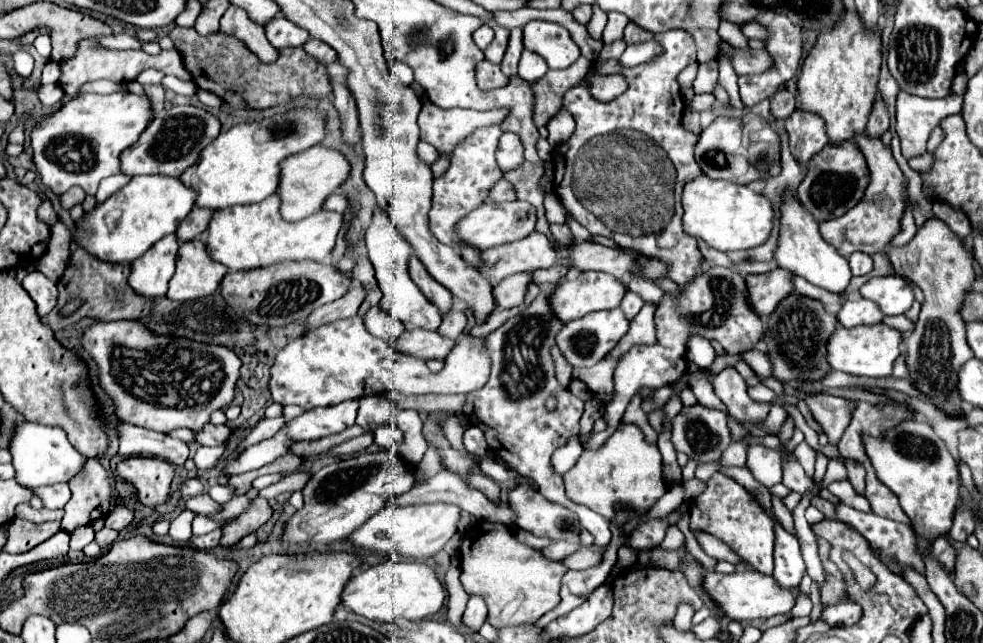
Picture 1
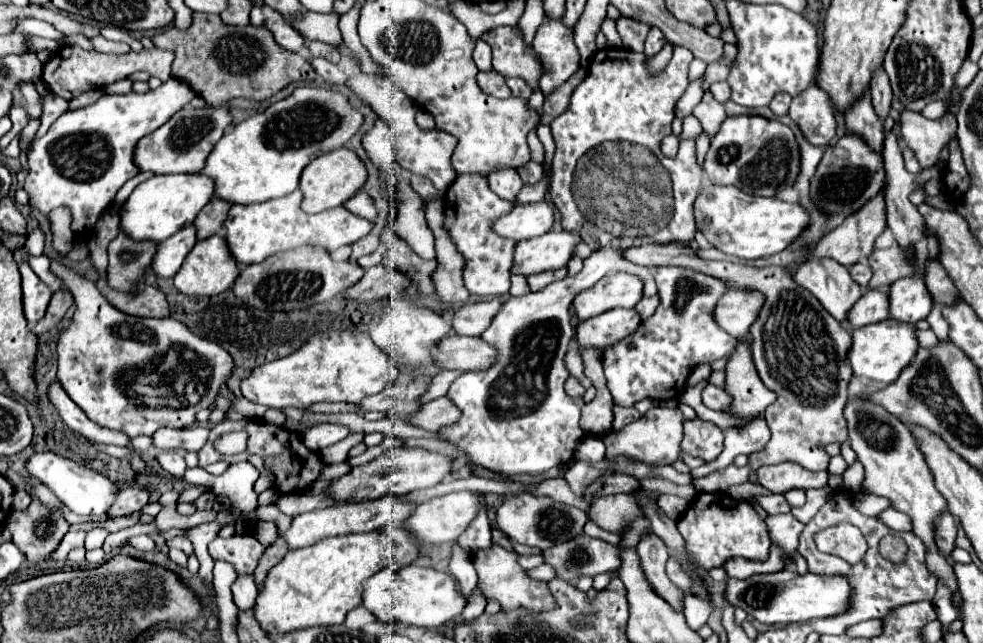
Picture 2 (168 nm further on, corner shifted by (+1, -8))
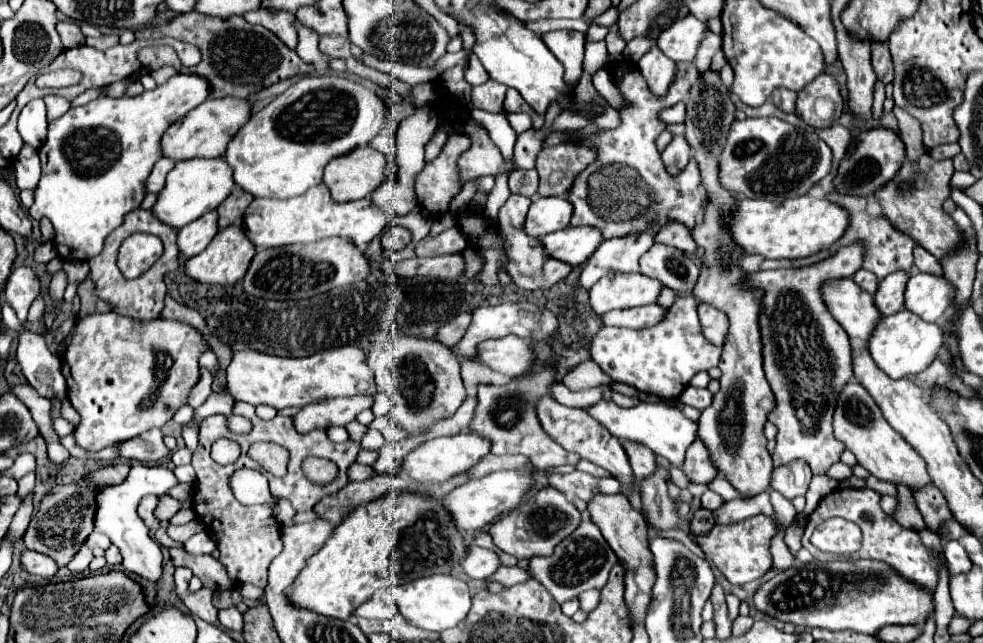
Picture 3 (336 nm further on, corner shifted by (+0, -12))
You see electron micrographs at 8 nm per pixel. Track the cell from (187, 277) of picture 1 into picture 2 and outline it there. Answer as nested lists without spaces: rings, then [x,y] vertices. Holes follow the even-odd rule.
[[[212,235],[204,241],[198,241],[192,247],[192,251],[184,259],[180,271],[174,275],[174,287],[180,293],[190,295],[190,297],[214,297],[214,295],[224,293],[226,289],[230,289],[234,279],[238,277],[238,273],[240,273],[240,269],[234,263],[234,259],[232,259],[226,243],[224,243],[224,237]]]

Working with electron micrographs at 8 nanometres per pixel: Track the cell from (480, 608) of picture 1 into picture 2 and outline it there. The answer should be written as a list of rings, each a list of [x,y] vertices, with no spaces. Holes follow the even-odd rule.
[[[458,543],[452,545],[452,557],[450,557],[450,573],[452,577],[458,581],[458,591],[464,595],[464,599],[468,601],[474,593],[474,587],[478,583],[476,579],[476,571],[472,567],[470,557],[462,551],[462,547]]]

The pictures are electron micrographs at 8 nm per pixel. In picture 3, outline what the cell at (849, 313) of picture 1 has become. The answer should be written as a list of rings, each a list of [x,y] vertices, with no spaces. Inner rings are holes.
[[[895,271],[879,283],[879,289],[875,293],[875,305],[879,305],[879,311],[885,317],[897,313],[905,305],[907,281],[909,281],[909,275],[905,271]]]

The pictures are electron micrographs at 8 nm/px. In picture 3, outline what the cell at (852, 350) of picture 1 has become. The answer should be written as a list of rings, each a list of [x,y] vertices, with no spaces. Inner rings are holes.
[[[901,309],[899,313],[881,319],[867,347],[879,369],[883,369],[893,379],[901,379],[925,371],[937,359],[937,353],[943,347],[943,343],[945,343],[945,335],[939,323],[927,323],[919,315]]]

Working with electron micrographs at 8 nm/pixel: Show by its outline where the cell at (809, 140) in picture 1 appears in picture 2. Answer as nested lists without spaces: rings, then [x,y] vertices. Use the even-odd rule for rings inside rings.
[[[810,85],[792,99],[790,119],[800,127],[804,139],[816,147],[826,147],[836,139],[836,119],[828,95]]]

